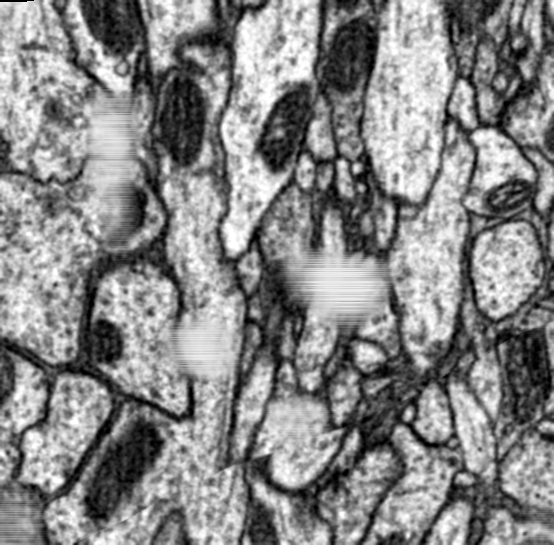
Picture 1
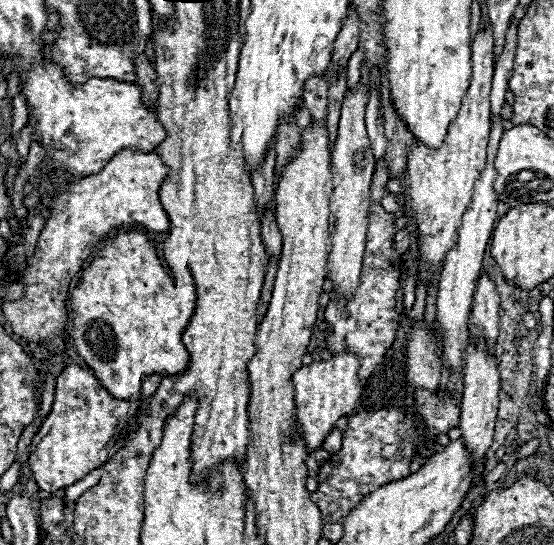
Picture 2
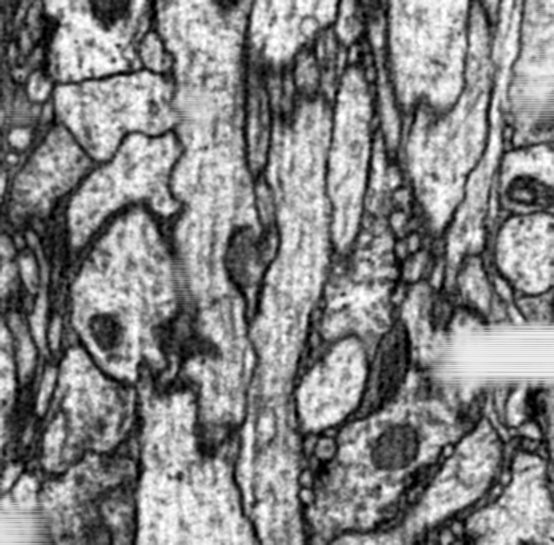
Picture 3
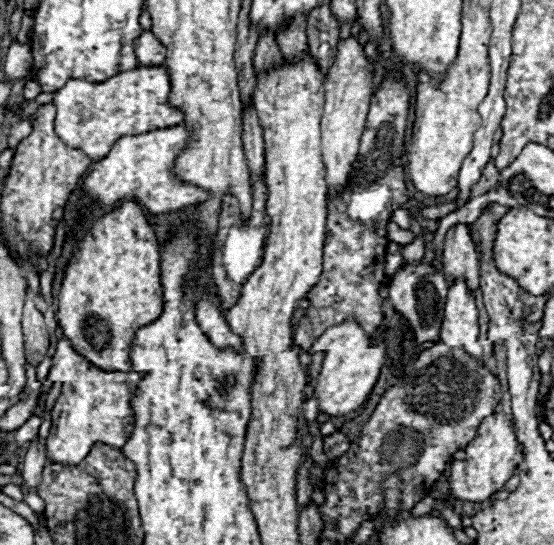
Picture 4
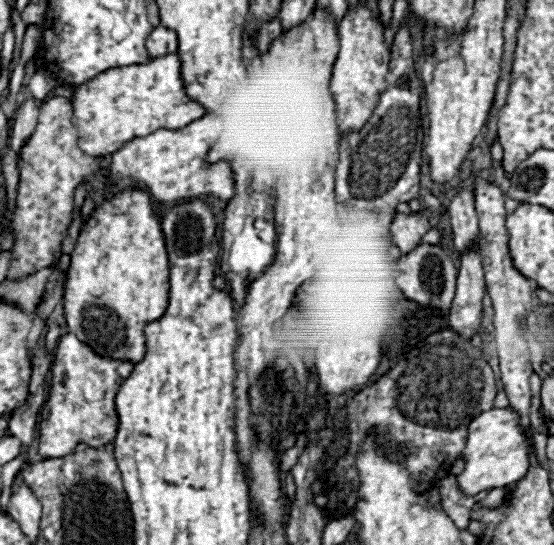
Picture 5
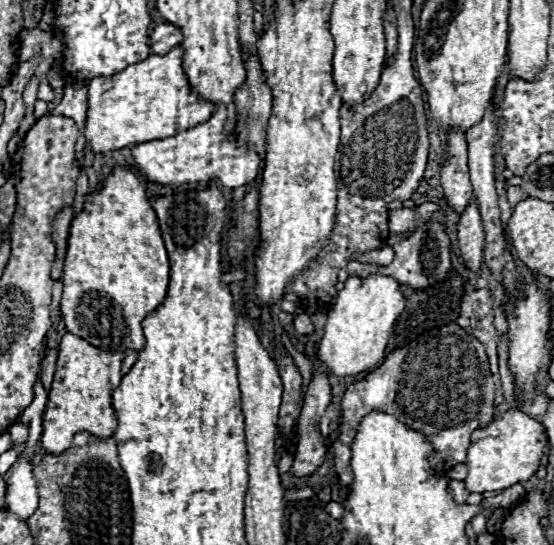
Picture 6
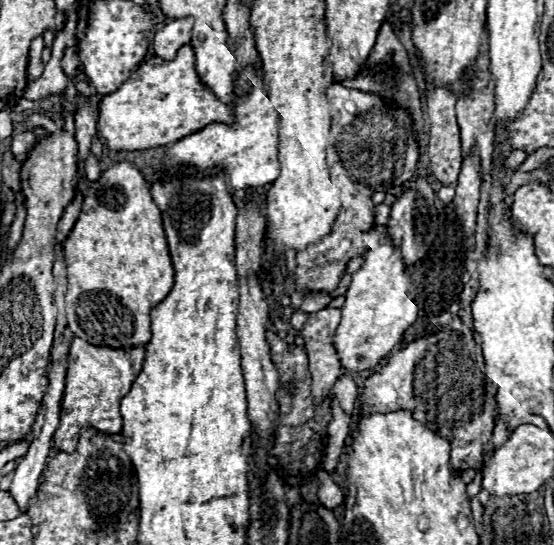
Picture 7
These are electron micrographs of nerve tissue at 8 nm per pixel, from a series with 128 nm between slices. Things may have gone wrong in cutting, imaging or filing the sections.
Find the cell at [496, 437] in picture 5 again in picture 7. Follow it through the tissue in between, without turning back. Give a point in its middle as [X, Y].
[530, 458]

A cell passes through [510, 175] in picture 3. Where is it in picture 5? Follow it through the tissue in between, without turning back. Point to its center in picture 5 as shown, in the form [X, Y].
[549, 177]

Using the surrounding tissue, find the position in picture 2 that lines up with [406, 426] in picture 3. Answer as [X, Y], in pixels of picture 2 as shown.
[411, 415]

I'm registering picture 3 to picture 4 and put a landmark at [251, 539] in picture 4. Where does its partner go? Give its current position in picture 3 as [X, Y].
[243, 540]

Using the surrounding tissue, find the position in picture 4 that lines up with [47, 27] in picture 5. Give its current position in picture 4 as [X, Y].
[39, 28]

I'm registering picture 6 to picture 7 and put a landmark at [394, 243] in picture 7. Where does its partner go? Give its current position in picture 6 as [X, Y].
[400, 250]

